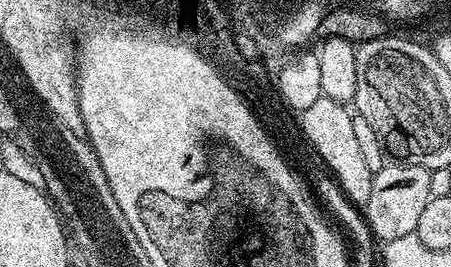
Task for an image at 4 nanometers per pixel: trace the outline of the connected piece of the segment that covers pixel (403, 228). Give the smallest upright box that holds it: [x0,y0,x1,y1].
[362,162,432,242]

